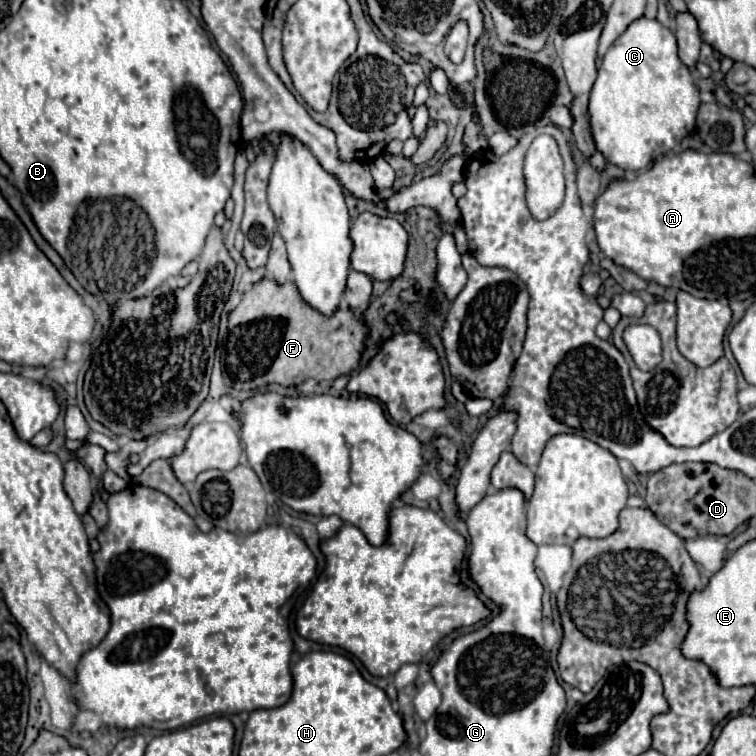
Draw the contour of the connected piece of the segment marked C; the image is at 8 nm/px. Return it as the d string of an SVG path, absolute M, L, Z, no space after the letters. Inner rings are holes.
M639 18L613 42L603 56L599 76L591 88L589 98L589 124L597 150L607 162L629 170L647 168L653 156L669 152L677 142L695 130L695 116L699 108L699 92L685 64L677 56L677 40L669 28L657 20Z

